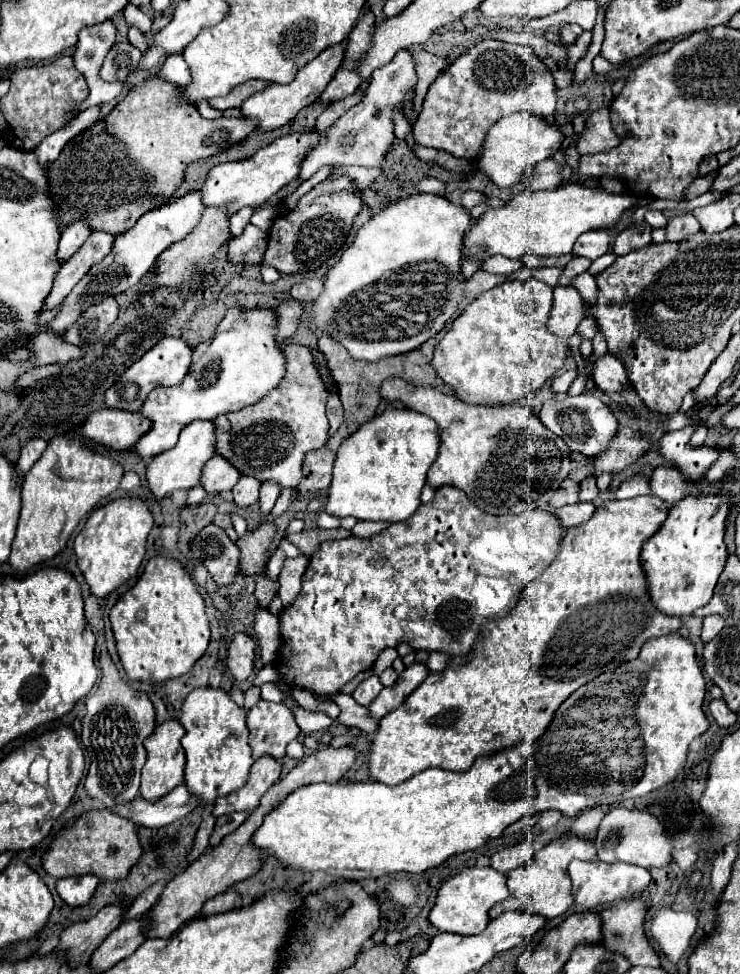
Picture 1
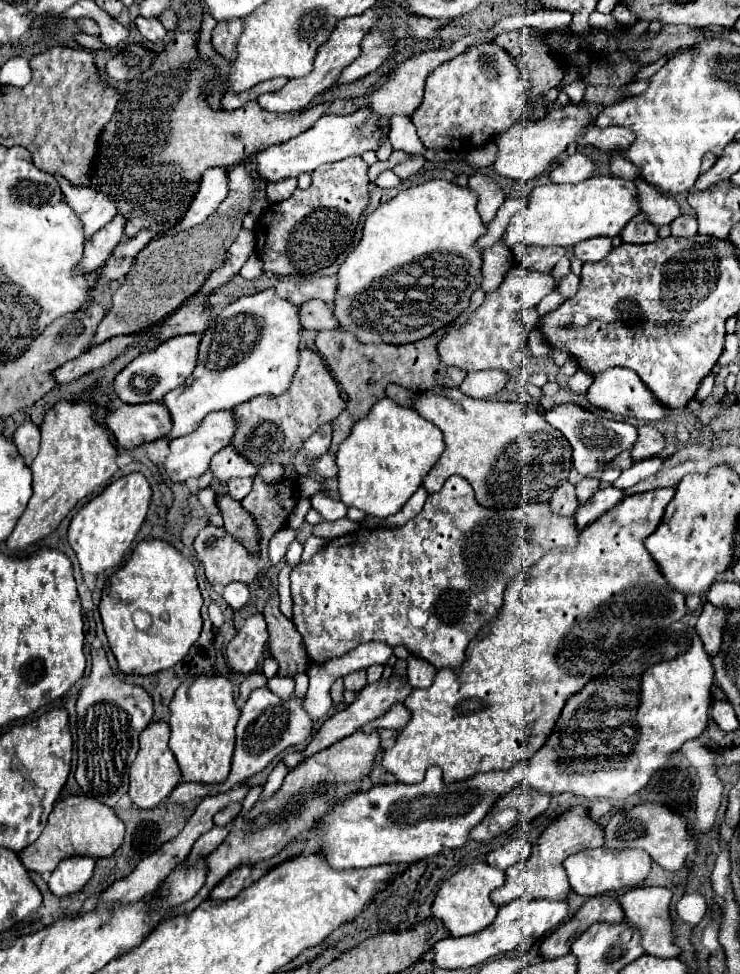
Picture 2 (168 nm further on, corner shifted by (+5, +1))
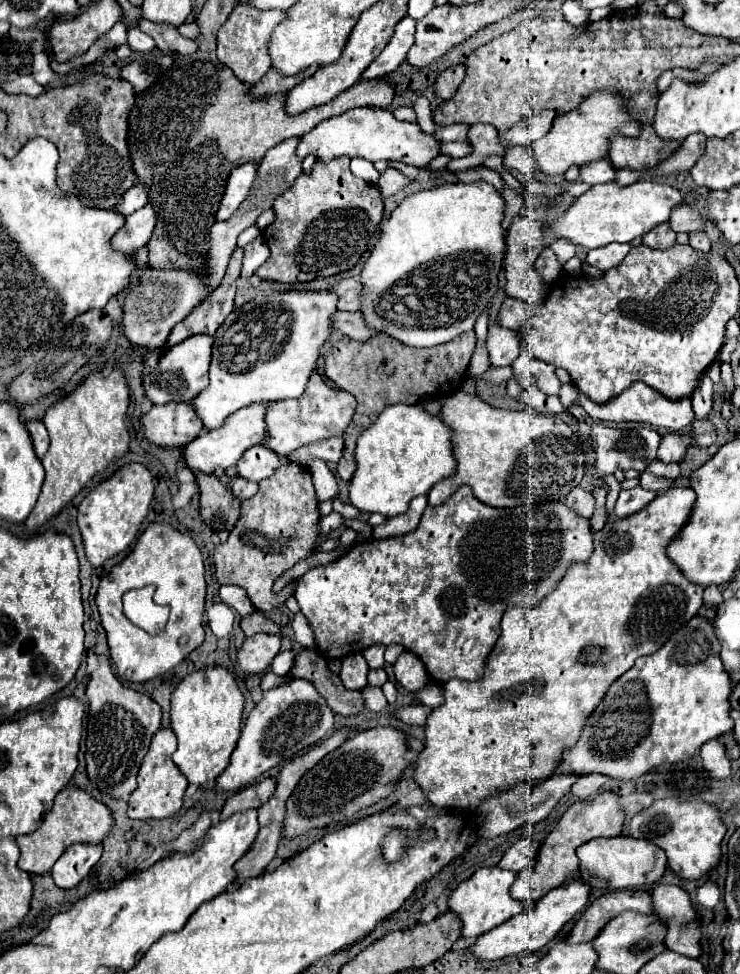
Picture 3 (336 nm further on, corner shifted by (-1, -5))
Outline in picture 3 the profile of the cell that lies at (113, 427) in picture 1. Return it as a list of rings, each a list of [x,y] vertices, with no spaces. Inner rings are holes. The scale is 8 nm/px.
[[[170,402],[152,406],[152,410],[142,416],[142,428],[152,444],[186,446],[200,436],[204,426],[190,402]]]

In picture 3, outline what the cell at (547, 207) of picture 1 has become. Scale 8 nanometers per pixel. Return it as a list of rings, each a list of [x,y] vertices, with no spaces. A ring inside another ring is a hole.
[[[638,180],[624,188],[614,182],[596,184],[554,222],[552,238],[566,238],[584,248],[602,248],[612,242],[632,242],[634,238],[650,232],[654,226],[668,222],[670,212],[684,202],[686,200],[678,188],[652,180]]]

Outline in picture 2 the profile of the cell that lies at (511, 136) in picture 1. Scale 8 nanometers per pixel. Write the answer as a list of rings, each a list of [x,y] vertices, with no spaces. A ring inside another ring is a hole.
[[[564,106],[560,110],[548,112],[542,120],[514,124],[496,138],[496,146],[498,146],[498,156],[494,162],[496,174],[520,182],[534,180],[556,162],[556,158],[568,148],[568,144],[582,134],[588,122],[590,122],[590,112],[586,108]]]

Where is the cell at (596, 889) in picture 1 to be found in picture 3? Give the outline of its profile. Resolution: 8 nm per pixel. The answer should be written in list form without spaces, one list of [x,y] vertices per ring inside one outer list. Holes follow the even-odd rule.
[[[626,834],[614,838],[594,838],[578,848],[580,874],[592,888],[626,890],[656,884],[666,872],[666,854],[662,848],[644,838],[630,838]]]

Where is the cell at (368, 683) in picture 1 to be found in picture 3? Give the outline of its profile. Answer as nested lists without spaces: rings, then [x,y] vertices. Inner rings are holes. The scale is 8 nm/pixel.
[[[348,654],[346,658],[342,658],[340,678],[348,690],[362,690],[368,686],[368,670],[368,662],[362,654]]]

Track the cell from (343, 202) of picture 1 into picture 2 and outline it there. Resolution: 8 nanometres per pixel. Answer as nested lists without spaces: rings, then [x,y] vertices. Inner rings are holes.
[[[352,156],[340,162],[324,164],[312,172],[312,184],[308,190],[296,190],[288,200],[270,204],[260,216],[256,226],[256,250],[264,262],[264,272],[276,276],[288,274],[312,274],[330,266],[338,256],[350,250],[360,214],[368,206],[368,164],[360,156]]]

